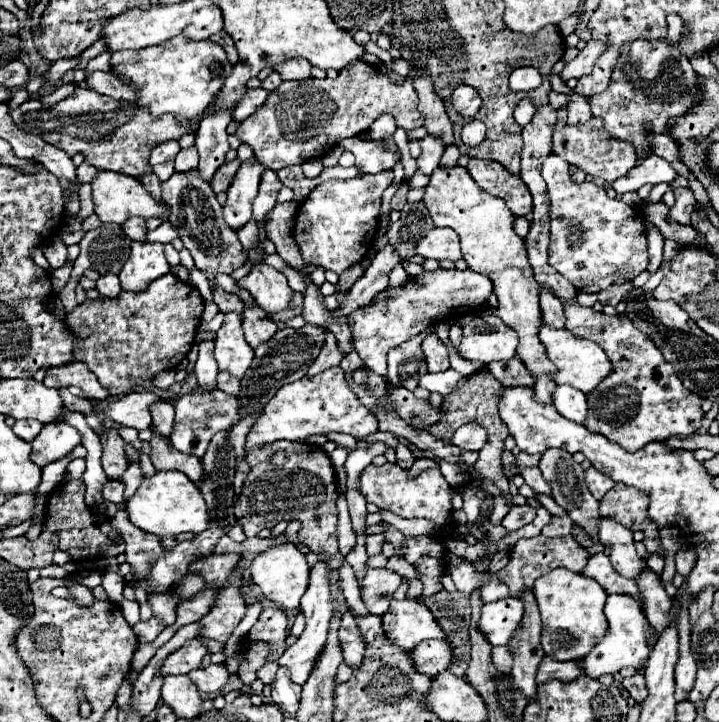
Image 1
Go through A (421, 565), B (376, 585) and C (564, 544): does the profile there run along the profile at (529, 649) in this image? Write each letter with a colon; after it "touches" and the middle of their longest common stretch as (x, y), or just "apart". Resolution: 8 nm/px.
A: apart
B: apart
C: touches (523, 589)

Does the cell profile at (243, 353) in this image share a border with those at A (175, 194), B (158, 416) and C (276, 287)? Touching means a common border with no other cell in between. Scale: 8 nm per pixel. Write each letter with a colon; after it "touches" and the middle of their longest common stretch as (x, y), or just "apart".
A: touches (234, 311)
B: apart
C: apart

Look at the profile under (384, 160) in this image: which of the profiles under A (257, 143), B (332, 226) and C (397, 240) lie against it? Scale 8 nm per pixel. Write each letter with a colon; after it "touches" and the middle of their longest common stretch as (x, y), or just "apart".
A: touches (347, 137)
B: touches (375, 173)
C: apart

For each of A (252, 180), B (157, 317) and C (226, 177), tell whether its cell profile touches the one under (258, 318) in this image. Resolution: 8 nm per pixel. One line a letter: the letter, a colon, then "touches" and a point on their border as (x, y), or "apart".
A: apart
B: apart
C: apart

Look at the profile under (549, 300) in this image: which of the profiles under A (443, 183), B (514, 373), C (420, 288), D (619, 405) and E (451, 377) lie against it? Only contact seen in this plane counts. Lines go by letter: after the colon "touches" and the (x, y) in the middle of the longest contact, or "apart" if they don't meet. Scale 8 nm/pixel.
A: touches (539, 305)
B: apart
C: apart
D: touches (564, 314)
E: apart

